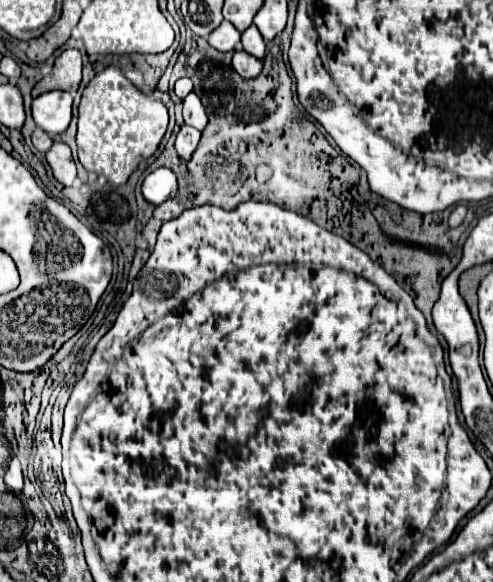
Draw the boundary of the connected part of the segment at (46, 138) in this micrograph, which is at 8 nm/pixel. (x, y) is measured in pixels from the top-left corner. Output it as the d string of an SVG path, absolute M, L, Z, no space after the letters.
M34 129L34 133L32 133L32 143L34 143L34 147L44 155L50 147L52 147L52 137L46 133L46 131L42 131L42 129Z

